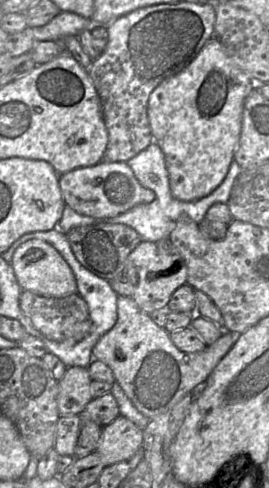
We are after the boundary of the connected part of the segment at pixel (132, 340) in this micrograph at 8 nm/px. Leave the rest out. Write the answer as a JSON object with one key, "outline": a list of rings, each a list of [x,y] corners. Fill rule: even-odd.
{"outline":[[[118,296],[116,324],[99,339],[92,356],[112,370],[115,381],[135,408],[152,419],[171,410],[198,385],[205,383],[239,336],[240,333],[224,331],[216,342],[203,351],[185,353],[172,343],[170,333],[158,327],[132,298]]]}

